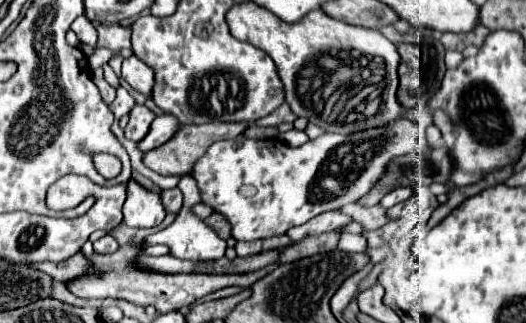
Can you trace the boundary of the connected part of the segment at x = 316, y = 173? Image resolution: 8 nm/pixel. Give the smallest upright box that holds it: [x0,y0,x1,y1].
[192,119,404,241]

